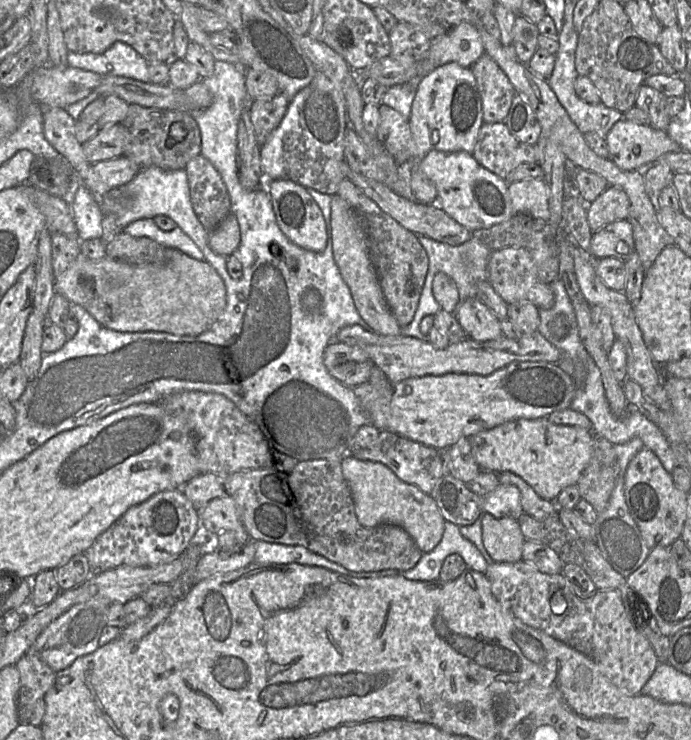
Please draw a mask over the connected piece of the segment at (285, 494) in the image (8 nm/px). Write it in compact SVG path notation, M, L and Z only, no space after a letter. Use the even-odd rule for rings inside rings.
M341 460L298 461L289 473L269 468L227 475L200 473L181 489L197 511L215 498L233 500L253 541L303 546L352 571L409 570L423 555L403 528L393 524L364 527L358 522Z

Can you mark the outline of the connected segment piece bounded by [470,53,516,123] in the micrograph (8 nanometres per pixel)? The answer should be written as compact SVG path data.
M485 53L470 68L482 100L483 122L505 121L516 94L509 78Z

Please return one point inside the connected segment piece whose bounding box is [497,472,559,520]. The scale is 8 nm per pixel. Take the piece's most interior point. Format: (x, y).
(532, 504)

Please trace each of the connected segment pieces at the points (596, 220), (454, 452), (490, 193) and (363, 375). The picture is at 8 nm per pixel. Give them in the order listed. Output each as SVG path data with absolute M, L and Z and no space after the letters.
M609 186L593 202L587 205L587 222L594 233L607 224L627 219L630 201L619 187Z
M461 437L455 444L441 451L445 465L445 474L448 473L463 483L470 483L481 468L471 454L469 437Z
M429 151L423 158L401 167L408 179L409 167L427 177L436 187L438 206L456 222L476 232L504 222L515 215L511 206L508 183L489 171L465 151L443 152Z
M344 342L328 344L323 362L335 379L351 388L366 383L374 365L361 348Z

